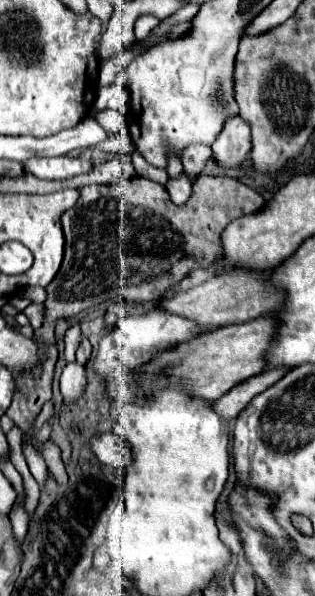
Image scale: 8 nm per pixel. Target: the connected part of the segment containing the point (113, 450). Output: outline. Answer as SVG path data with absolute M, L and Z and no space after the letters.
M102 433L90 439L92 453L106 465L112 467L130 467L132 465L132 451L128 443L116 433Z

